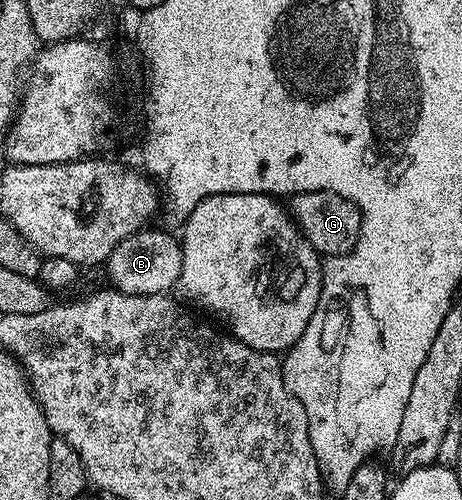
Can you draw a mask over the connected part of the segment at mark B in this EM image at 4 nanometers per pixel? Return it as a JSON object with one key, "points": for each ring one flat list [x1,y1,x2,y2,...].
{"points":[[154,228,141,229,128,239,124,239,104,262,104,270,106,269,107,275,110,276,109,284,118,292,128,295,152,295,166,293,177,286,182,266,182,247,179,238,165,228]]}

